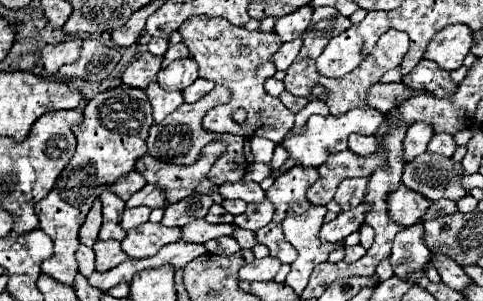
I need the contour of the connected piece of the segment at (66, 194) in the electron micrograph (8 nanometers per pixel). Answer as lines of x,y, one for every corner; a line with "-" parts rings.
122,83
98,93
88,101
84,107
84,123
74,125
74,135
78,139
74,157
62,171
48,197
34,205
34,211
40,217
40,229
46,231
54,241
54,255
42,263
42,271
46,275
64,285
74,283
78,273
74,259
74,253
80,245
78,229
84,223
94,199
118,177
130,173
136,159
146,153
146,137
152,123
152,105
146,97
146,91
142,89

